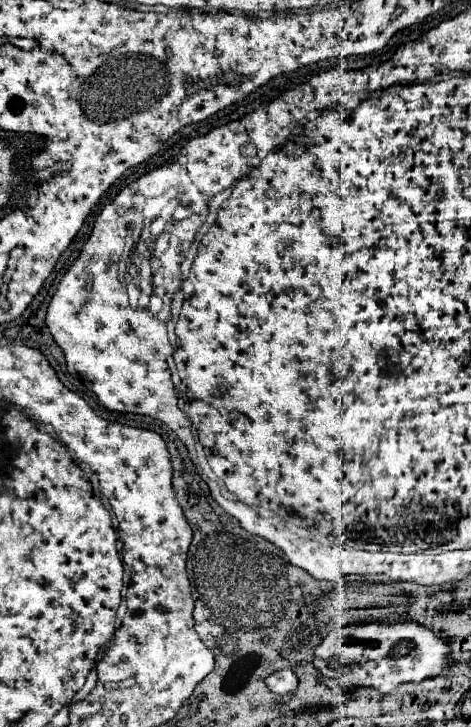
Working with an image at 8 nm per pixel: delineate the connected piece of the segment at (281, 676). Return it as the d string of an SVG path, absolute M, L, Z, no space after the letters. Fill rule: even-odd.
M280 670L266 678L266 686L276 694L292 694L298 688L298 678L292 670Z

